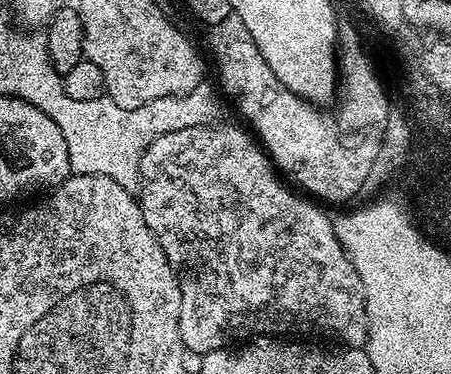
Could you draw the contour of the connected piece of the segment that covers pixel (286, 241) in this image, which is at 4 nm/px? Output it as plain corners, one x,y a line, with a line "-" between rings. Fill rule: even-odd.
219,126
186,127
177,129
173,133
158,135
145,149
139,162
139,186
137,188
139,208
143,210
145,225
155,234
161,249
164,250
165,257
168,258
169,265
176,273
177,281
180,283
180,335
186,350
196,351
199,355
204,356
210,351
216,351
234,344
236,341
250,340
252,337
307,337
303,335
316,335
319,338
316,340
319,341
332,339
335,342
332,344
338,345
340,348
363,347
367,341
365,289
361,277
347,253
347,248
343,246
343,242
335,232
332,216
327,216
322,211
322,209
324,210
322,206
316,205
310,198
296,193
290,186
283,187
284,180
277,174
275,164
268,158
267,152
263,150
262,146
246,130
243,132
239,127

